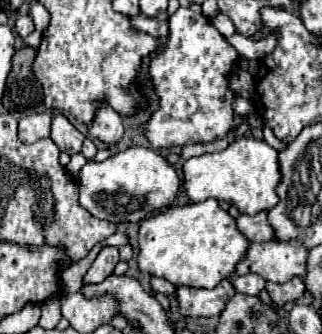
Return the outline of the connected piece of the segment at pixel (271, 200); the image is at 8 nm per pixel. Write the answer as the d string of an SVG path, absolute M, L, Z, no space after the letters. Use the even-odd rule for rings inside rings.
M238 138L222 152L208 152L194 156L182 166L182 186L190 204L204 202L208 198L226 200L234 204L242 214L258 214L278 204L274 186L278 184L278 152L262 140Z

